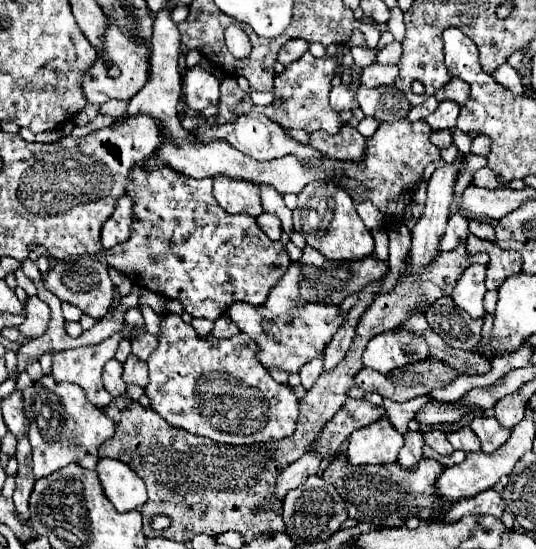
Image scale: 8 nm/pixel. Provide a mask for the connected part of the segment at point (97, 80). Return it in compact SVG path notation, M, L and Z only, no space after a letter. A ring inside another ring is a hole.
M107 18L105 22L107 22L105 34L101 36L103 52L93 62L93 68L89 68L89 72L85 72L83 76L83 94L89 104L105 104L109 100L123 100L123 102L131 100L147 84L151 70L149 48L139 46L143 40L135 40L133 32L121 32L115 20ZM109 66L117 66L121 74L117 78L109 78Z

